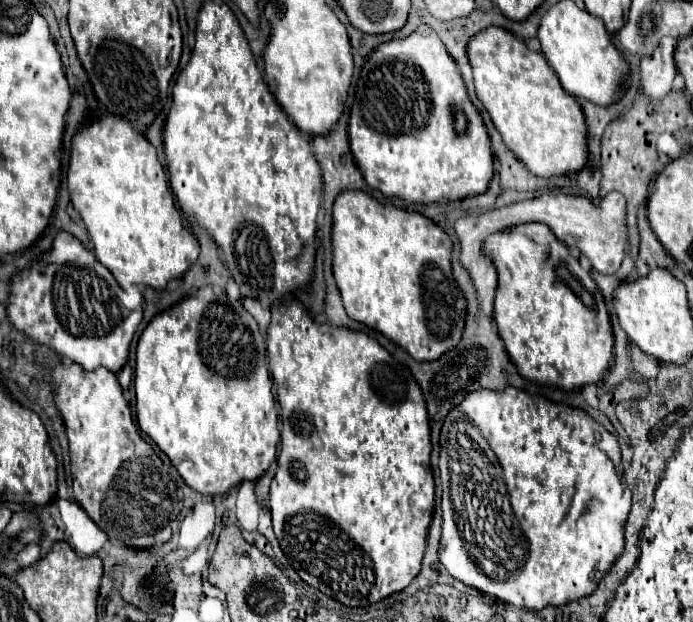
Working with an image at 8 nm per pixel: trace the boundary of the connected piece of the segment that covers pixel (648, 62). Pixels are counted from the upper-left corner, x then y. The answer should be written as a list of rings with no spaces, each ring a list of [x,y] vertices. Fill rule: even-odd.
[[[661,40],[661,44],[653,50],[651,56],[645,56],[645,60],[641,60],[641,86],[645,88],[645,94],[649,98],[663,98],[667,96],[673,78],[677,76],[677,68],[675,68],[675,46],[677,40]]]

